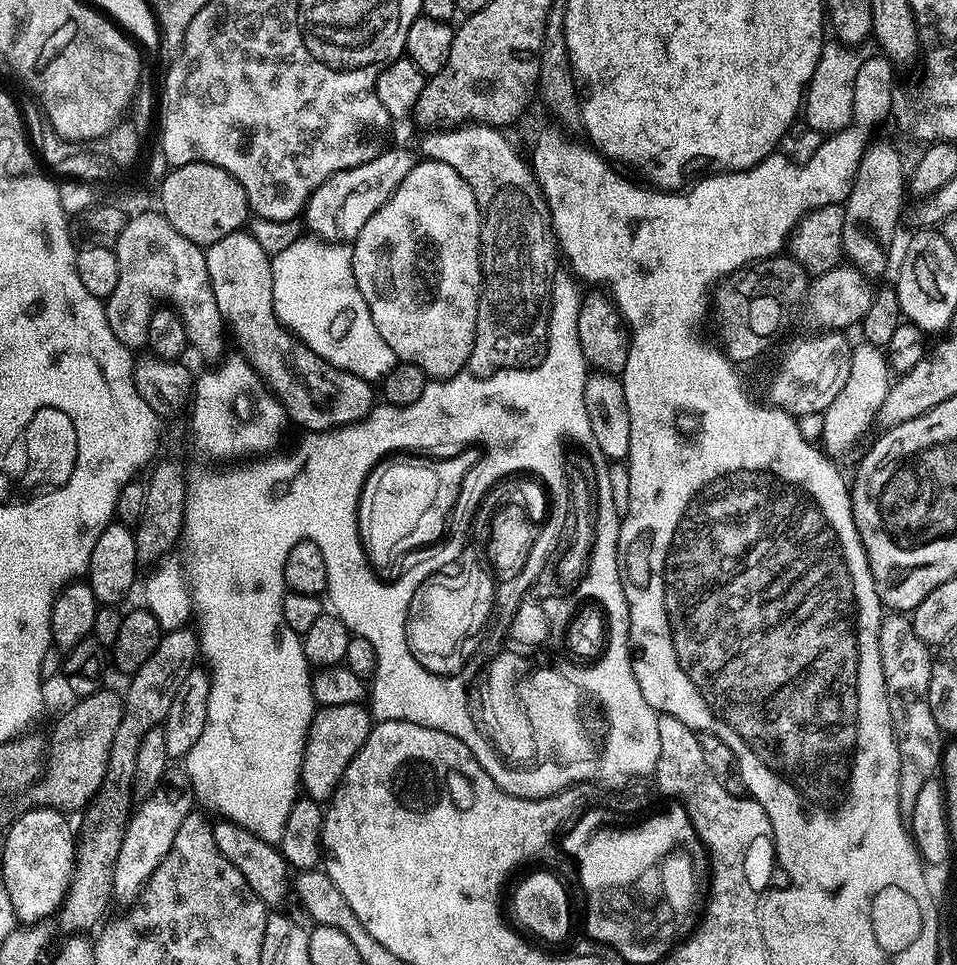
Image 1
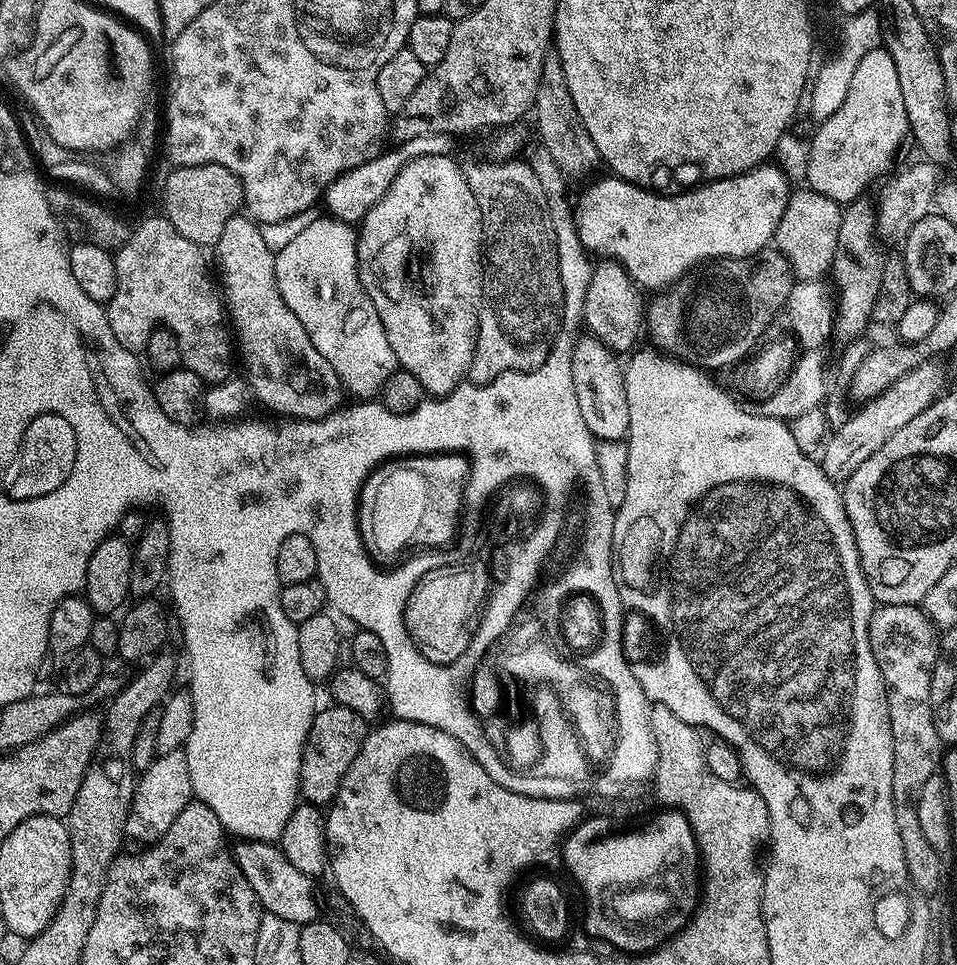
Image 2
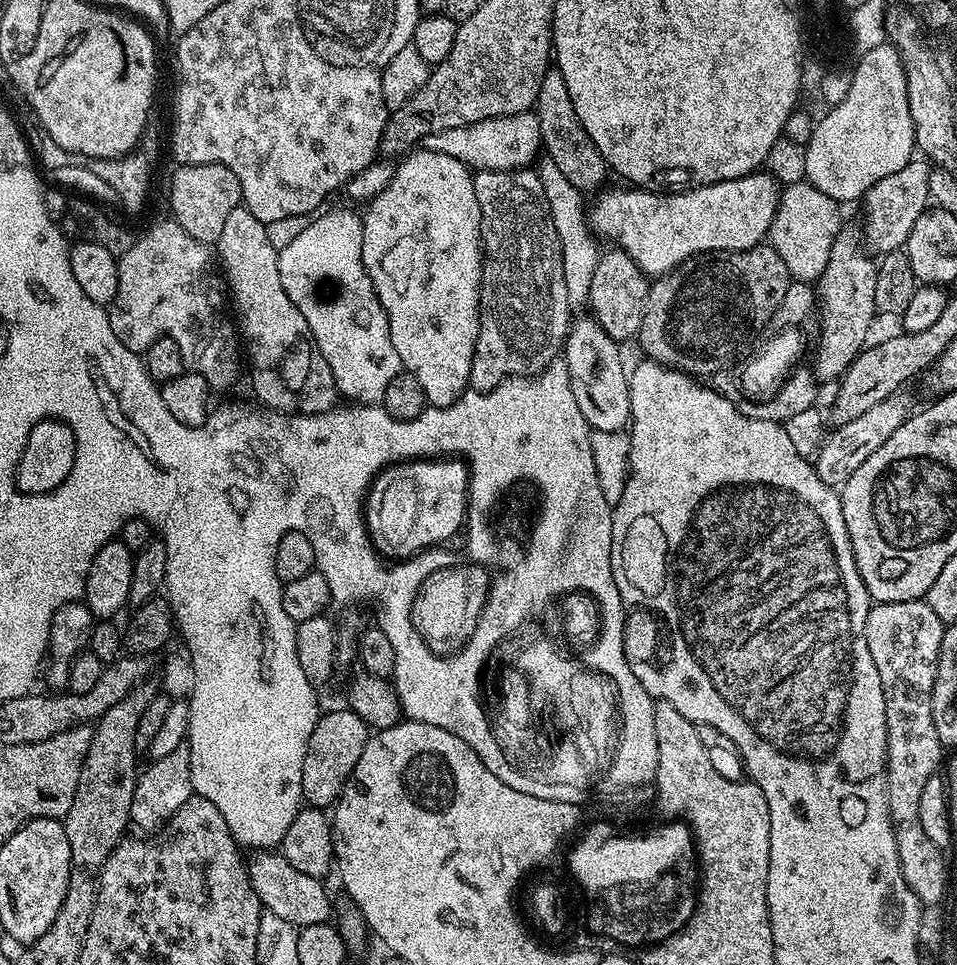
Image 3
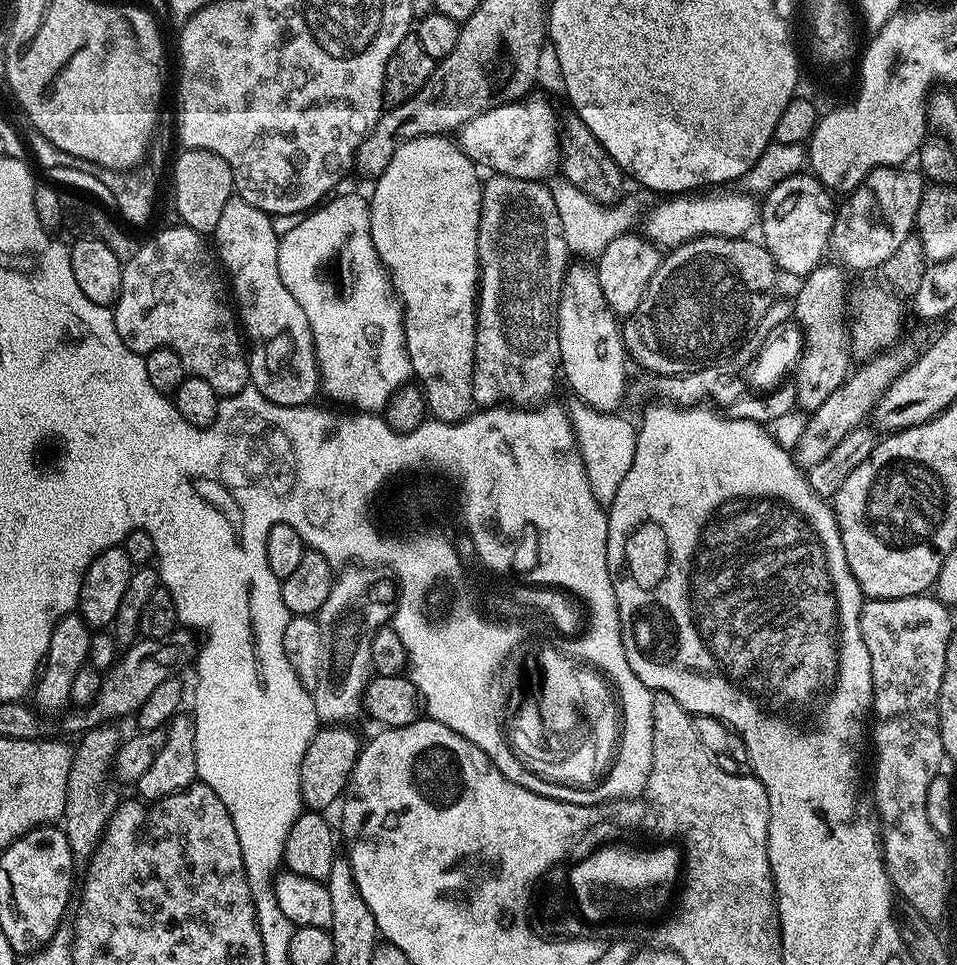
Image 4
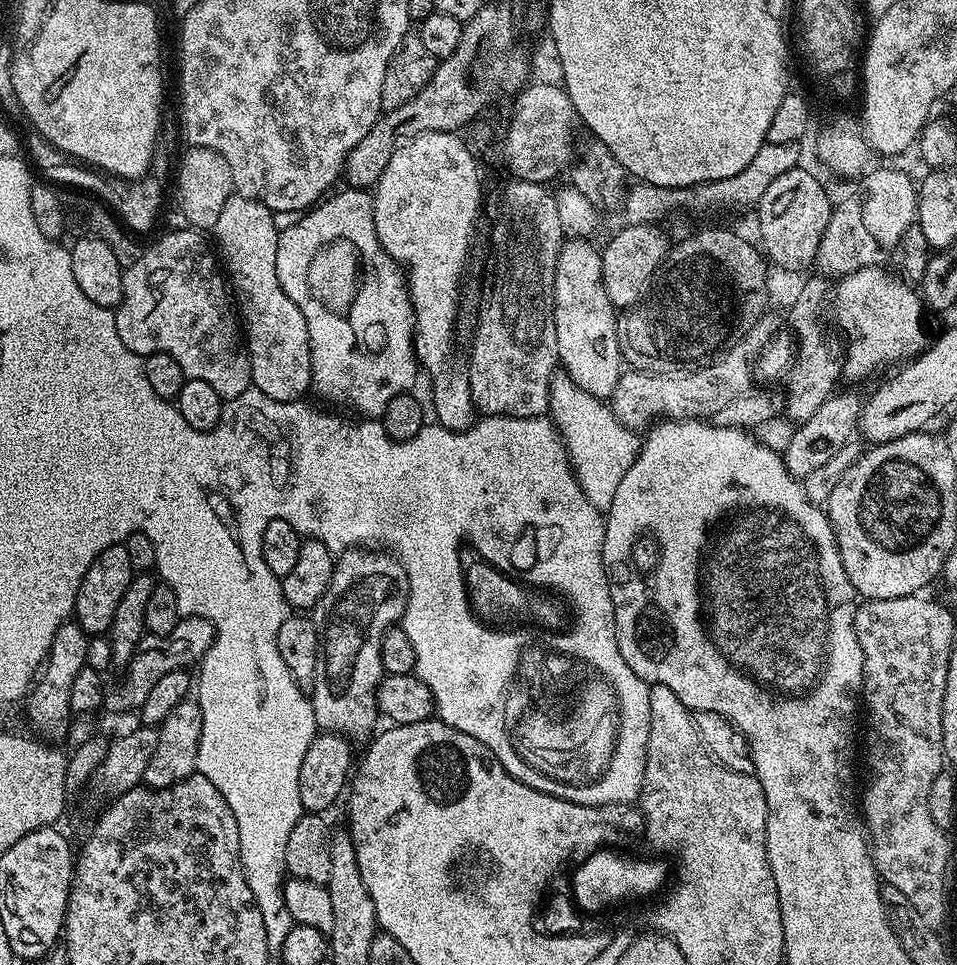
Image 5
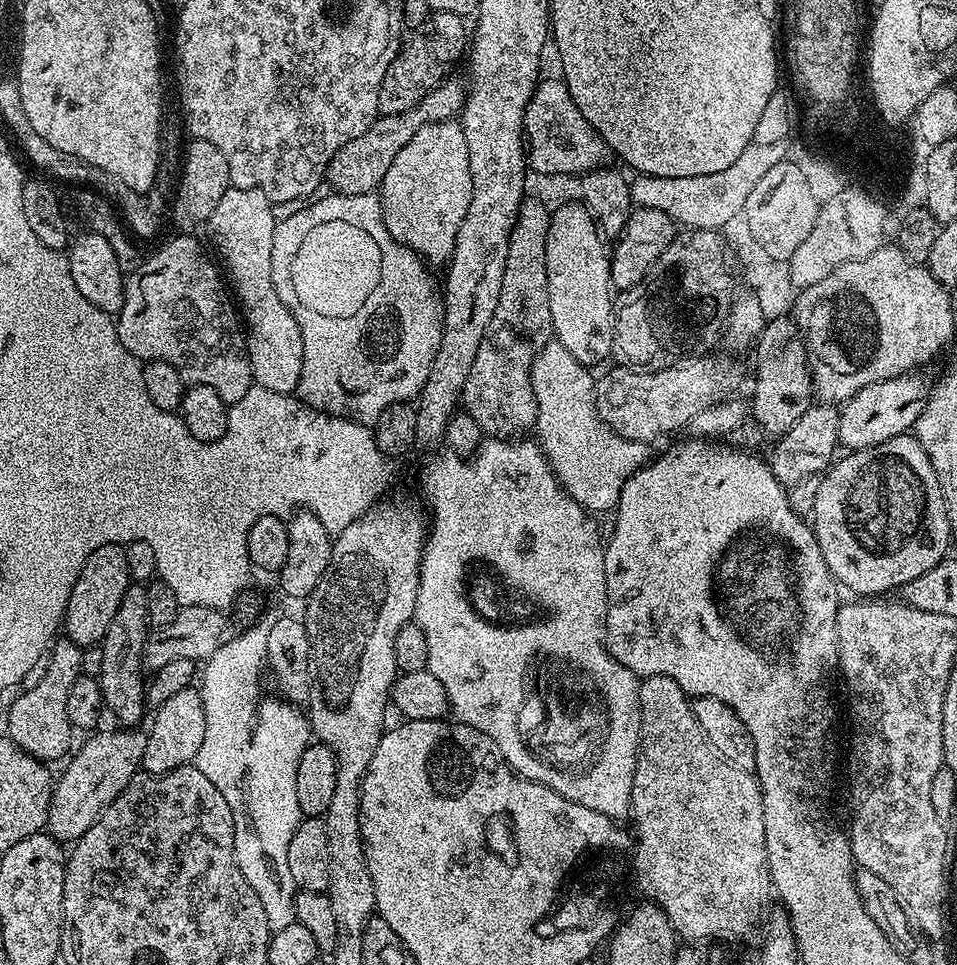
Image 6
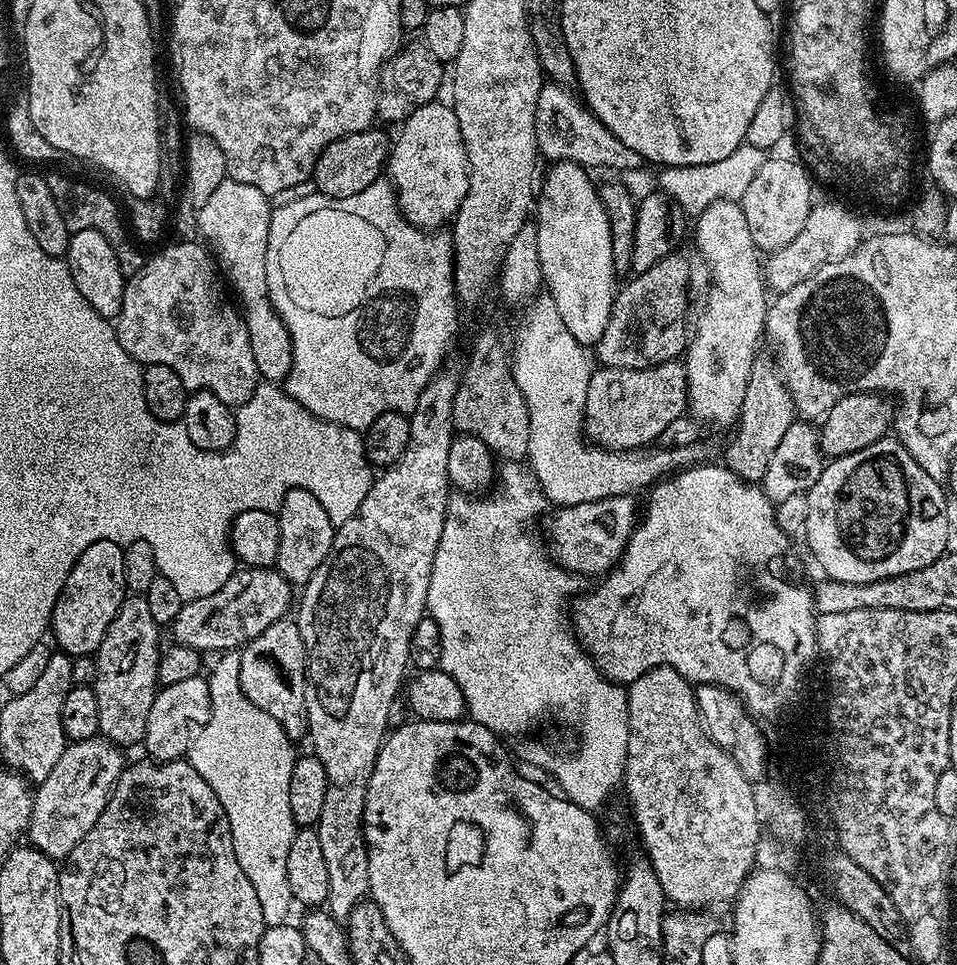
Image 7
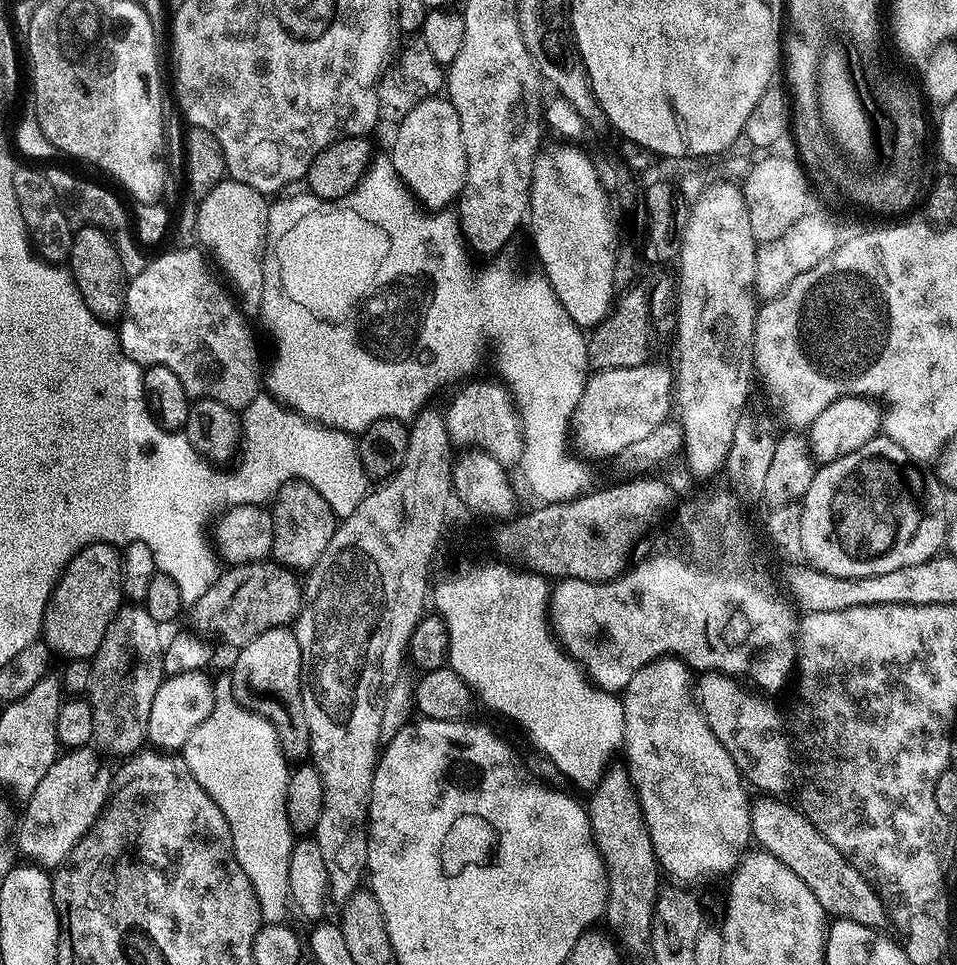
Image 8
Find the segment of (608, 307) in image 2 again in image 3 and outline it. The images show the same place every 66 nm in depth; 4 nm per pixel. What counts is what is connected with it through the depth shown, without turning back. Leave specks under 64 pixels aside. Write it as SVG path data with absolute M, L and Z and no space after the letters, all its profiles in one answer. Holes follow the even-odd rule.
M619 250L605 251L600 261L594 266L594 278L590 278L590 294L587 307L592 307L591 319L606 330L612 340L625 342L635 341L640 334L640 323L644 313L644 303L650 287L649 277L644 275L636 263Z

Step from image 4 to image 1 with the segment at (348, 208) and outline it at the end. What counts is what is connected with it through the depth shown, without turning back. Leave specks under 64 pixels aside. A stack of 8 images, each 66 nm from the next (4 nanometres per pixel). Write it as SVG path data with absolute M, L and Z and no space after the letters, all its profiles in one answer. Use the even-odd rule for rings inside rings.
M308 239L312 240L292 240L271 257L276 317L301 344L336 368L369 382L383 381L398 361L394 350L378 334L378 326L370 318L370 306L358 290L351 247L344 242Z

